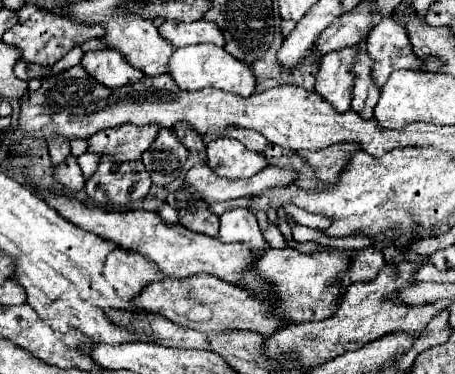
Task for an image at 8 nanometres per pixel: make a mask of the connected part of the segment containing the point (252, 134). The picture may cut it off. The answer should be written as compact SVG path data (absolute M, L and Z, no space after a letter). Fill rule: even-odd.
M229 126L229 130L225 130L225 136L239 140L253 152L263 152L267 148L267 140L261 134L257 134L257 130L243 130L237 126Z

